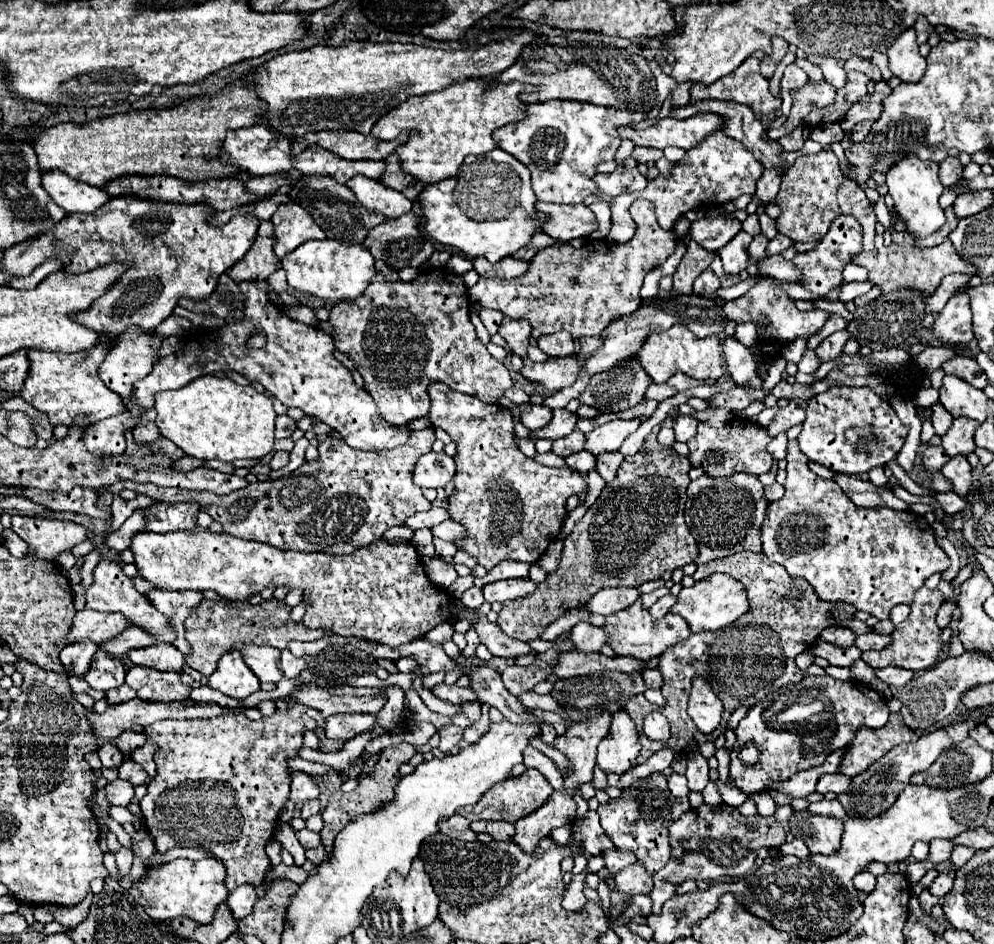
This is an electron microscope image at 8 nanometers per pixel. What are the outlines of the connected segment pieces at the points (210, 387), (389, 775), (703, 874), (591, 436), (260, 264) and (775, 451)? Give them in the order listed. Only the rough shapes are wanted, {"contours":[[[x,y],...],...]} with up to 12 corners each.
{"contours":[[[205,375],[159,391],[161,435],[191,457],[273,451],[273,403]],[[409,743],[381,749],[373,771],[353,793],[333,793],[321,813],[327,853],[353,815],[393,799]],[[701,805],[669,825],[653,911],[687,879],[745,877],[779,847],[773,817]],[[639,419],[609,421],[585,435],[595,457],[617,451]],[[259,223],[257,239],[241,263],[235,281],[265,281],[277,271],[273,223]],[[781,433],[767,445],[773,459],[785,459],[787,435]]]}

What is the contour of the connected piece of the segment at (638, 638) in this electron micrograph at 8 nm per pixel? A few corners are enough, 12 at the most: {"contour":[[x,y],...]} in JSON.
{"contour":[[639,603],[605,617],[615,655],[649,661],[691,635]]}

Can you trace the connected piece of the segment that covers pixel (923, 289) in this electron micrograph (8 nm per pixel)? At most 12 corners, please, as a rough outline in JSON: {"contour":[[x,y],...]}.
{"contour":[[949,239],[861,251],[851,259],[869,271],[883,297],[911,289],[929,299],[949,273],[969,277]]}

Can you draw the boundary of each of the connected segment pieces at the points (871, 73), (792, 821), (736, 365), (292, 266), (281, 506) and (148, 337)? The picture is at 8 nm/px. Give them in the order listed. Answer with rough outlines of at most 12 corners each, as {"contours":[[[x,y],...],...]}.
{"contours":[[[852,57],[845,62],[847,73],[857,70],[875,83],[882,75],[870,60]],[[809,815],[789,817],[789,831],[811,853],[833,855],[843,821]],[[733,337],[723,343],[727,371],[737,387],[761,387],[757,361]],[[307,241],[281,259],[287,283],[329,303],[375,275],[363,245]],[[433,429],[389,451],[319,445],[279,479],[195,501],[233,537],[349,555],[431,509],[411,477]],[[129,327],[99,367],[127,399],[149,375],[161,339]]]}

